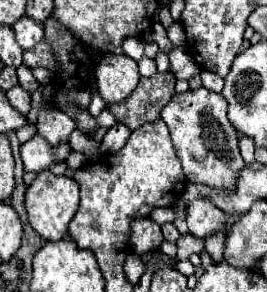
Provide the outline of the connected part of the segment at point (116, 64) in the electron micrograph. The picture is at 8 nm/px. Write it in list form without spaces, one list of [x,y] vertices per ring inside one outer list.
[[[107,53],[95,71],[97,91],[105,103],[123,101],[139,83],[139,65],[123,53]]]

